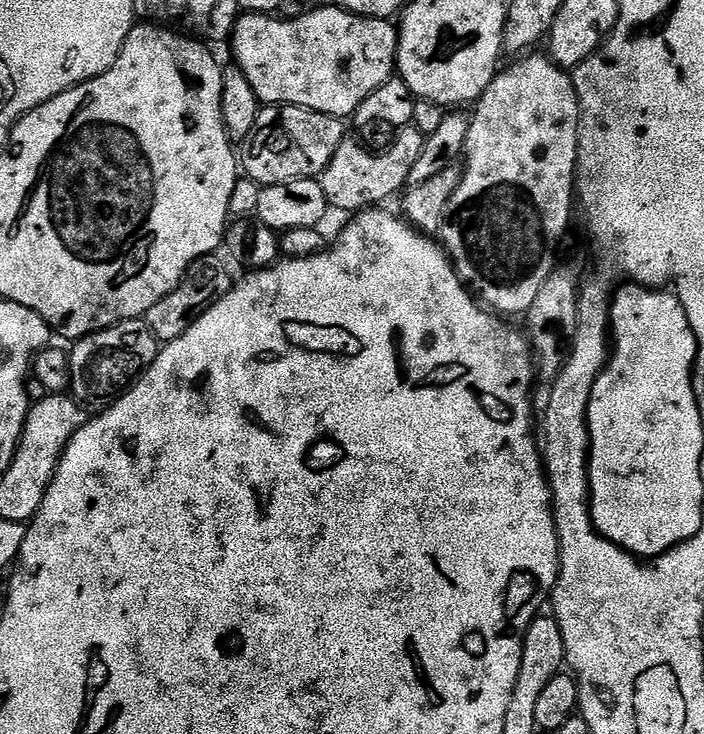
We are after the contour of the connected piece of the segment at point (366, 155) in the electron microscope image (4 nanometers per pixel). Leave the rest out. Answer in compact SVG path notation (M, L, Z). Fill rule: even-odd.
M415 126L401 128L387 148L375 152L361 144L359 139L345 138L334 158L330 158L330 166L326 166L318 178L329 205L333 209L341 208L347 214L359 214L383 205L380 203L390 199L395 192L403 193L410 178L410 170L414 170L414 162L418 162L418 154L422 154L425 139Z

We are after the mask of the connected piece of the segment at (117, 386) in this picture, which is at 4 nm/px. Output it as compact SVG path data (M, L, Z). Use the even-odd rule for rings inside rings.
M143 319L121 320L118 324L111 324L109 328L92 332L75 341L68 352L72 399L81 406L107 405L121 395L144 369L151 366L161 347L161 341L156 339Z

